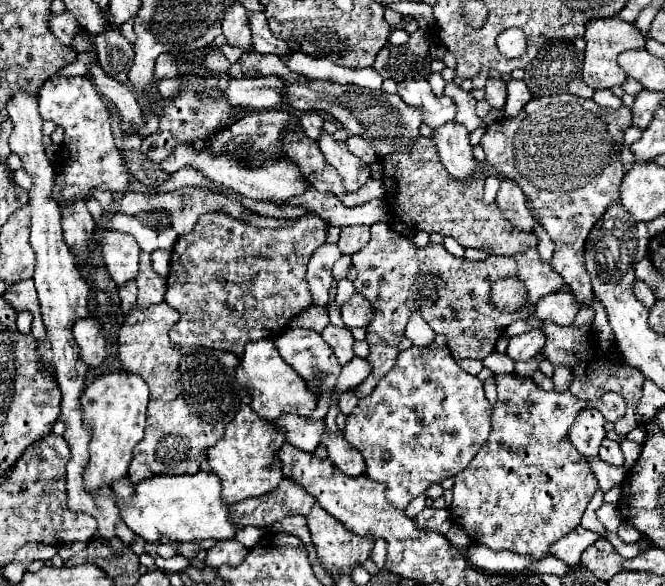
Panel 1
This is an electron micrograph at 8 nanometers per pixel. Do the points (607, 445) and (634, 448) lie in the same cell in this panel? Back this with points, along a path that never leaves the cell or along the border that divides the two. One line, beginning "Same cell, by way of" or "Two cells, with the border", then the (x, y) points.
Two cells, with the border (620, 443), (620, 448), (624, 455), (624, 466)

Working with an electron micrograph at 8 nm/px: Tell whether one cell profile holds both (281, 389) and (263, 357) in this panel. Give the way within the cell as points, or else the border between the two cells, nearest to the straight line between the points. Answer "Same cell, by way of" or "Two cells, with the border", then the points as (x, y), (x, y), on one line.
Same cell, by way of (280, 388)

